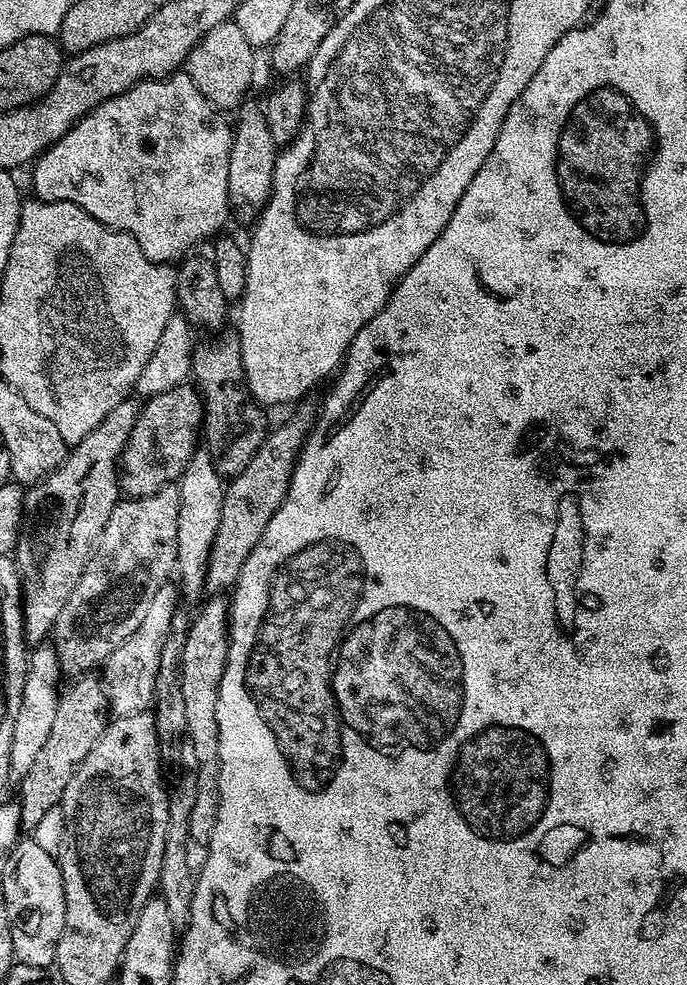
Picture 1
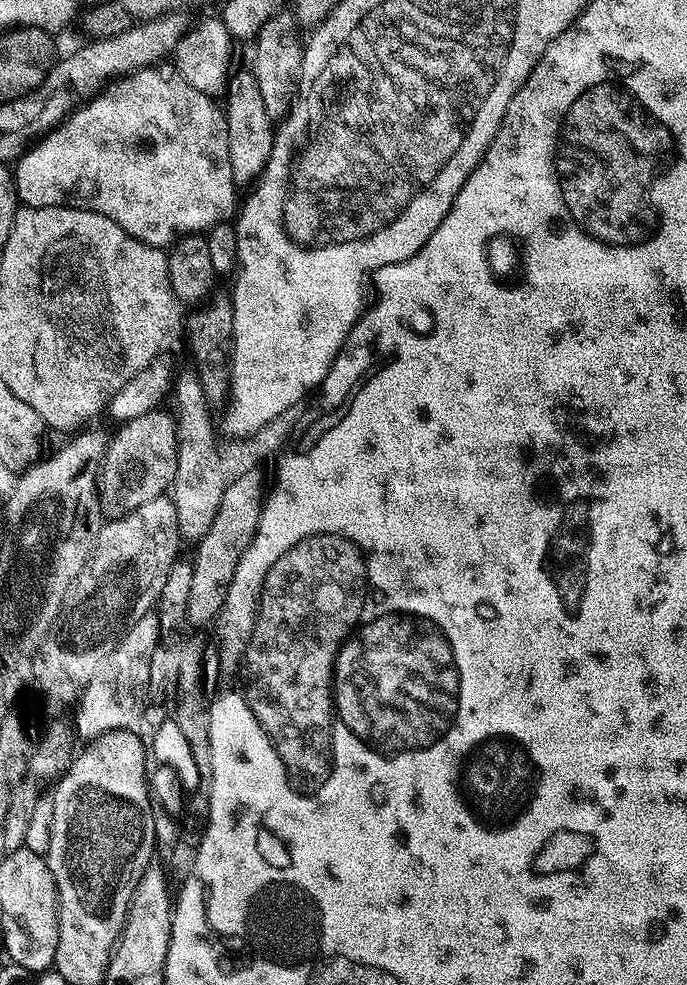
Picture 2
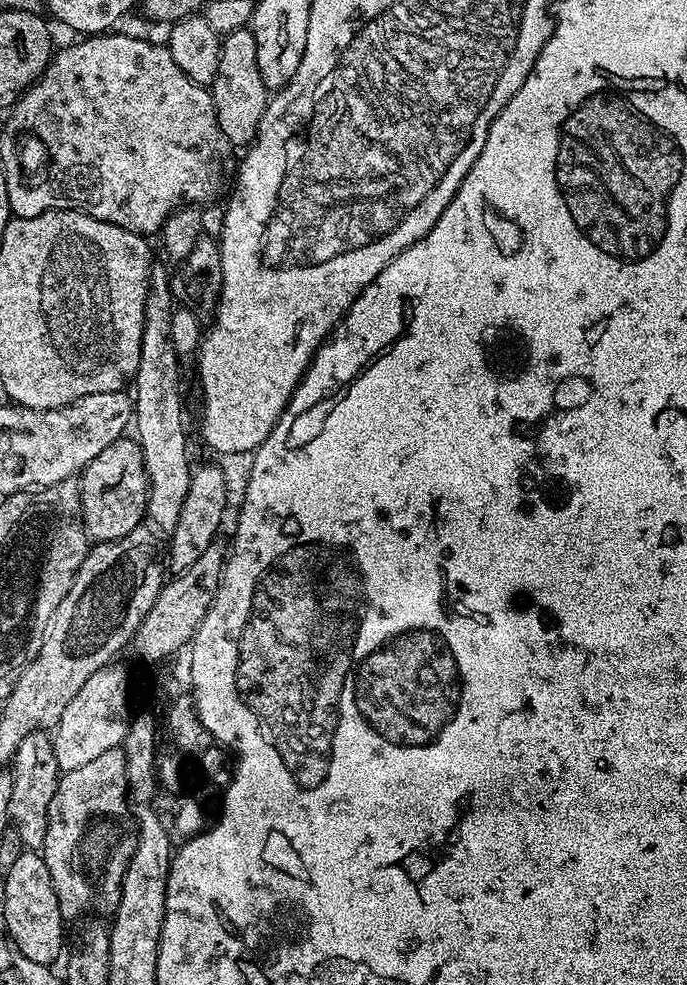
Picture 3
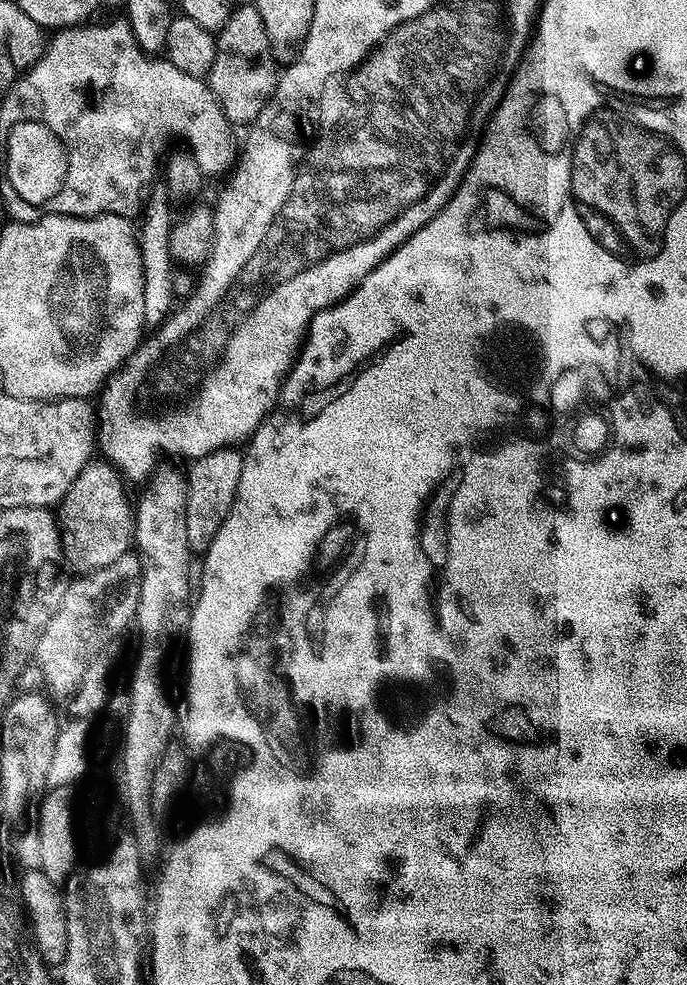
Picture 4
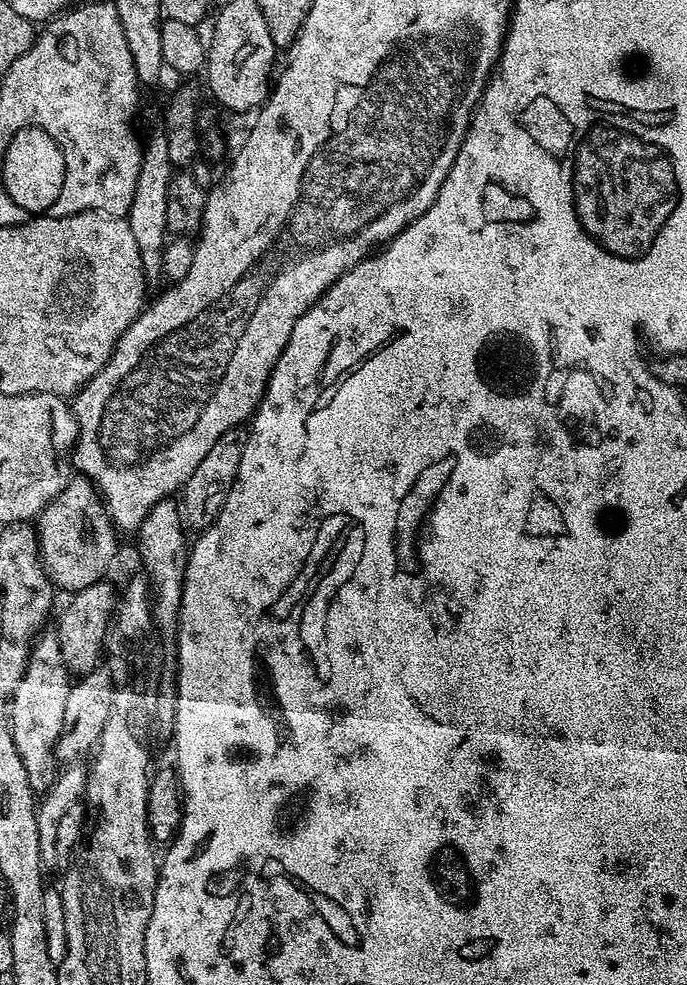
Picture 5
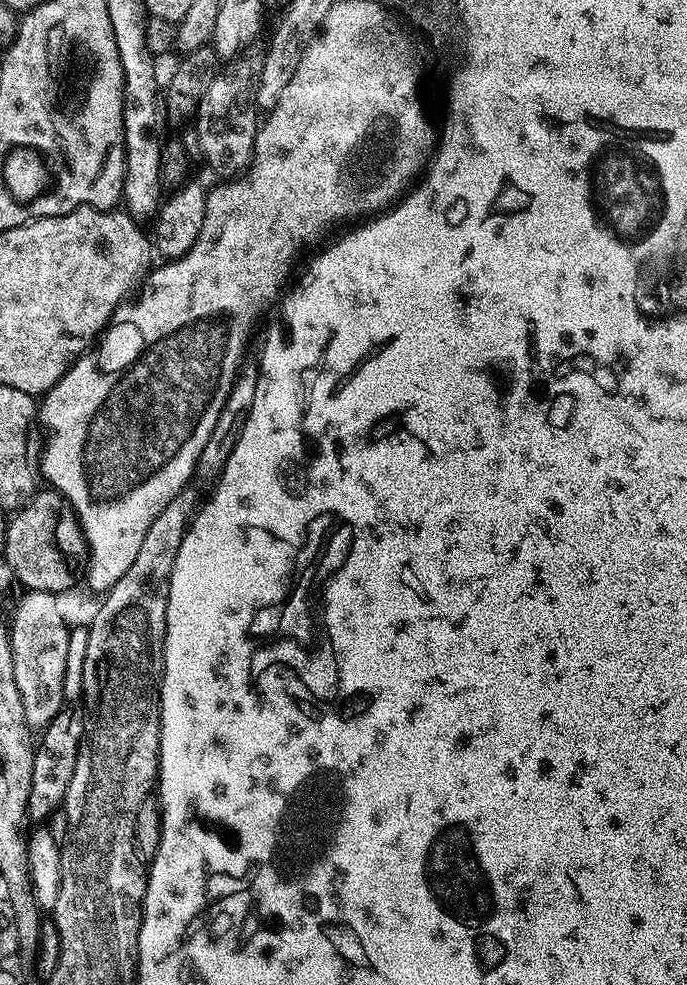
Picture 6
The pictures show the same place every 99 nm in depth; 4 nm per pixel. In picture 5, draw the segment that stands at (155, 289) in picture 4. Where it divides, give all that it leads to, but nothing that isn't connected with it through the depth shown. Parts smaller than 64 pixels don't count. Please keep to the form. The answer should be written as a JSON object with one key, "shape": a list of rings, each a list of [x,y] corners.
{"shape":[[[163,131],[152,132],[142,144],[138,182],[134,186],[134,202],[130,202],[127,222],[134,234],[138,254],[142,254],[145,281],[160,280],[162,276],[162,254],[170,233],[166,226],[166,190],[172,177],[174,165],[170,162],[168,137]]]}

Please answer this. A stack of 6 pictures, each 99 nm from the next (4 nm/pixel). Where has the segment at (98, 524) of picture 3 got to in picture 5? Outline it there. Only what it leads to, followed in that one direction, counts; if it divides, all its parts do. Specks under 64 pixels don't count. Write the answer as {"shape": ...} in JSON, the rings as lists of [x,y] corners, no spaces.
{"shape":[[[73,475],[68,485],[41,510],[34,527],[36,539],[40,542],[40,560],[44,564],[44,573],[57,589],[65,588],[68,594],[75,594],[86,586],[99,584],[105,579],[104,571],[111,566],[112,559],[116,556],[118,529],[108,517],[104,501],[100,499],[100,493],[88,477]]]}

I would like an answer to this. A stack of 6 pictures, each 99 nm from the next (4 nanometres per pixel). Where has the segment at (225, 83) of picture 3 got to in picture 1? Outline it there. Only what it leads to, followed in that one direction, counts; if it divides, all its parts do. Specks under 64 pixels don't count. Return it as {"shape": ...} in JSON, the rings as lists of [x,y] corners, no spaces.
{"shape":[[[245,103],[239,109],[230,150],[230,178],[228,179],[228,206],[233,217],[236,216],[245,226],[251,225],[266,206],[272,193],[274,166],[278,146],[270,138],[270,126],[264,117],[263,107],[258,103]]]}

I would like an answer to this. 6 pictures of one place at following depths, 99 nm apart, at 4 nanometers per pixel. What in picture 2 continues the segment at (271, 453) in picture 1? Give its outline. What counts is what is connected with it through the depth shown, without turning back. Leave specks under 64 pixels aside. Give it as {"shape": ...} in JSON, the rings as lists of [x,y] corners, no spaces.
{"shape":[[[241,471],[239,475],[236,477],[237,480],[232,480],[231,483],[227,485],[227,488],[224,489],[224,497],[221,500],[221,505],[218,506],[217,514],[214,515],[214,520],[210,523],[210,528],[208,532],[204,532],[199,535],[198,539],[195,541],[196,544],[196,556],[193,555],[191,557],[192,561],[192,569],[194,570],[194,579],[190,585],[190,604],[188,606],[188,621],[192,624],[193,629],[200,630],[200,628],[204,628],[213,623],[219,617],[220,611],[224,609],[224,603],[226,602],[226,594],[230,594],[230,582],[234,582],[234,574],[238,570],[238,562],[242,558],[242,554],[246,554],[246,550],[250,546],[250,542],[254,538],[254,534],[258,530],[258,526],[260,525],[260,512],[264,509],[264,498],[266,495],[266,480],[264,484],[264,476],[263,471]]]}

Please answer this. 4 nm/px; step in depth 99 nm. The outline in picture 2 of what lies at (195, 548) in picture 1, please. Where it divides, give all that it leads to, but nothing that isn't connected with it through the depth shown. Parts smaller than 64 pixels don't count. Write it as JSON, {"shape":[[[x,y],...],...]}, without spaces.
{"shape":[[[195,367],[188,368],[175,375],[172,397],[176,402],[176,466],[175,482],[171,487],[171,497],[175,502],[179,528],[183,535],[192,534],[194,538],[208,532],[210,523],[217,514],[218,506],[224,497],[228,480],[224,478],[226,467],[221,460],[220,440],[214,432],[211,401],[206,398],[199,373]]]}

